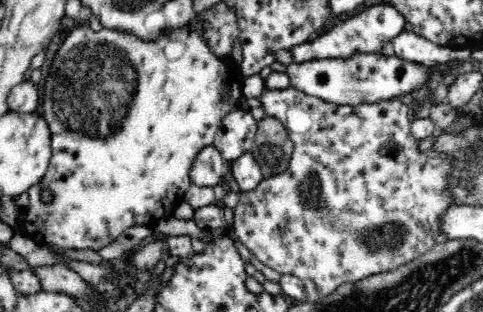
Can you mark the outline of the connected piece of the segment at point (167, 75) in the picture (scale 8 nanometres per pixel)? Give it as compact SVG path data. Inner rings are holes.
M81 24L68 35L63 36L54 47L48 63L45 76L45 95L42 115L46 116L50 132L52 132L52 158L48 172L43 179L27 191L28 205L19 211L18 232L49 248L57 247L63 251L84 251L92 249L99 251L108 243L131 227L146 227L154 229L163 220L171 219L172 211L178 203L184 201L186 191L191 185L190 171L198 153L213 145L216 132L220 129L221 121L234 109L239 109L242 99L242 78L245 75L239 71L239 66L232 58L220 61L205 45L199 33L193 29L176 29L168 35L158 37L156 41L138 41L133 35L121 31L101 29L95 33L89 24Z

